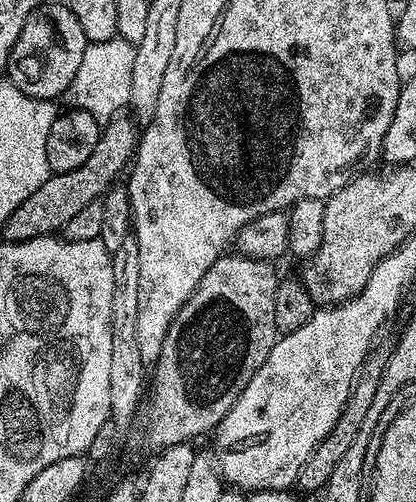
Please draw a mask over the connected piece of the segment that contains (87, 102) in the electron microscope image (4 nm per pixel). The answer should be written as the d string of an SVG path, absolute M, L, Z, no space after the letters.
M118 35L105 41L89 43L82 55L82 63L70 83L66 94L67 104L73 109L81 109L98 122L109 121L125 108L130 99L130 78L134 68L136 46Z

